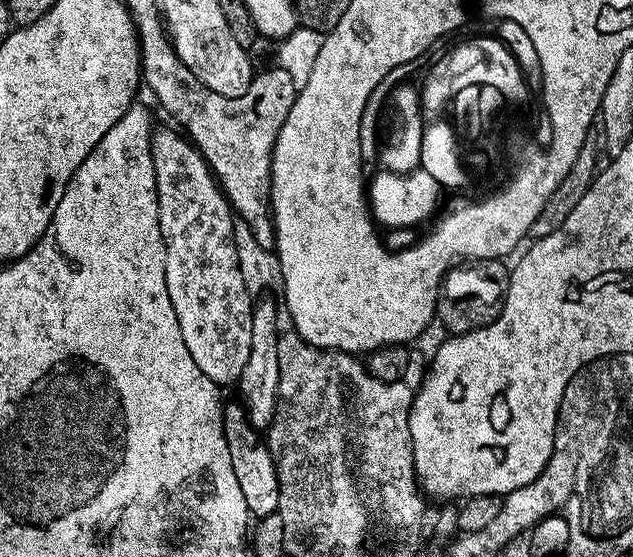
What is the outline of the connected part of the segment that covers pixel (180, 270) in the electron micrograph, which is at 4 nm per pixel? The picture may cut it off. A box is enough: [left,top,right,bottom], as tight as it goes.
[151,129,255,387]

